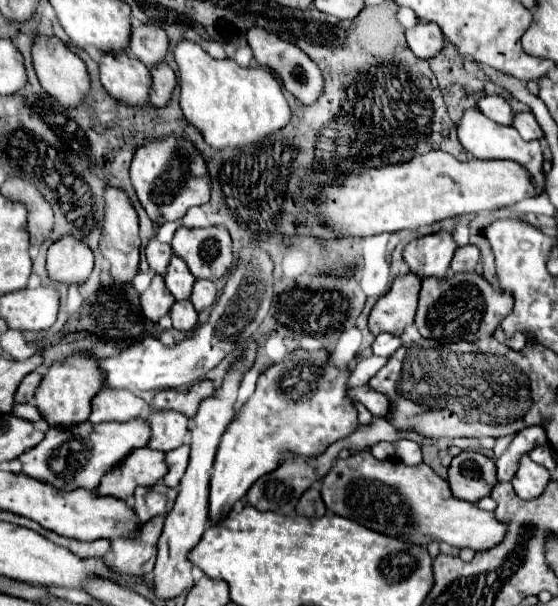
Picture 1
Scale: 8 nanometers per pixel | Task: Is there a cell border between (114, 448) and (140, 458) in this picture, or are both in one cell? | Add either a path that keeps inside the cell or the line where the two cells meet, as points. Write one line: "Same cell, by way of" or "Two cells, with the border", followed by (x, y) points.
Two cells, with the border (94, 491), (100, 485), (101, 479), (115, 465), (118, 465), (135, 449), (147, 446)

